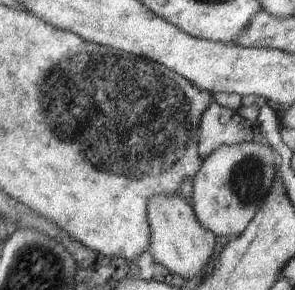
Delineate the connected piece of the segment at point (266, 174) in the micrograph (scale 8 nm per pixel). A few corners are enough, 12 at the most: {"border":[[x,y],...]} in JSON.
{"border":[[254,140],[210,151],[190,206],[239,236],[268,194],[277,153]]}

